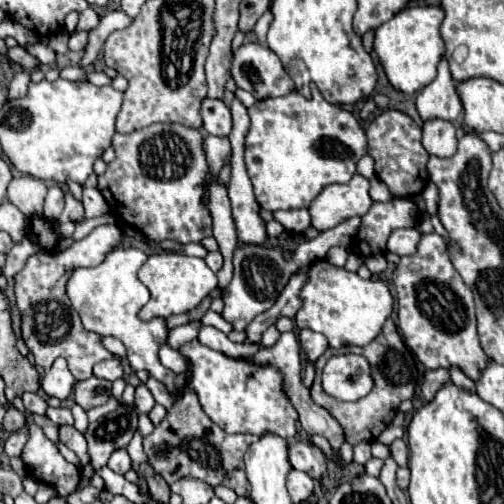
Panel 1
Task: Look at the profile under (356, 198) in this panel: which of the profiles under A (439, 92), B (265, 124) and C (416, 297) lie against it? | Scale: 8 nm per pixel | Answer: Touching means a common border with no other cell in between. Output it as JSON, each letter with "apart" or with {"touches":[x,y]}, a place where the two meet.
{"A":"apart","B":{"touches":[329,185]},"C":"apart"}

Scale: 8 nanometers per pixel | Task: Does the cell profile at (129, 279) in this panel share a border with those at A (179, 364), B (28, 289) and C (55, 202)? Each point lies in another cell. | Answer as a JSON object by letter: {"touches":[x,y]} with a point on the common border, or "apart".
{"A":{"touches":[162,363]},"B":{"touches":[70,298]},"C":"apart"}

